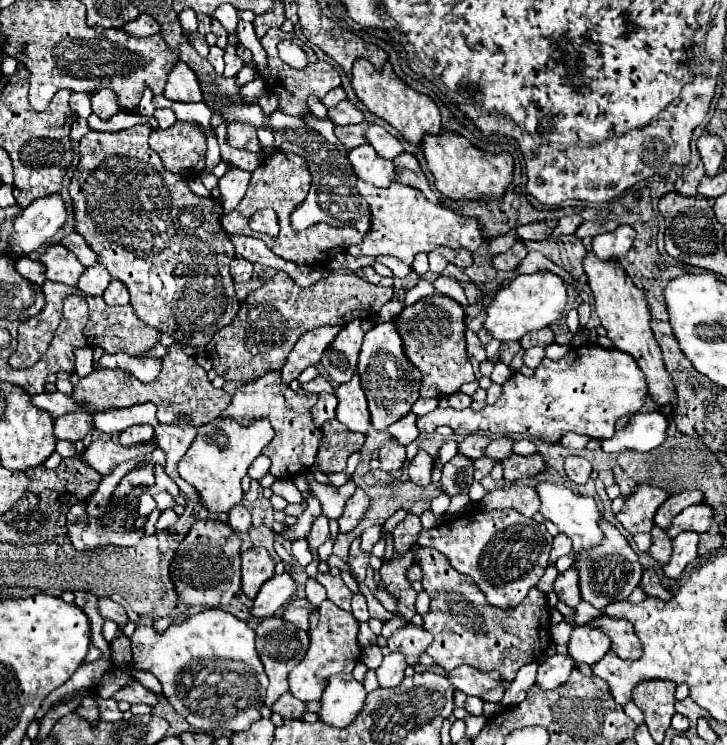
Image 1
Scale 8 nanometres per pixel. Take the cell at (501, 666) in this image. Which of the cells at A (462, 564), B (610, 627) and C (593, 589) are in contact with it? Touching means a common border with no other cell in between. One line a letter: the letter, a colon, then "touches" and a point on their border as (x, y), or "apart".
A: touches (473, 579)
B: apart
C: apart

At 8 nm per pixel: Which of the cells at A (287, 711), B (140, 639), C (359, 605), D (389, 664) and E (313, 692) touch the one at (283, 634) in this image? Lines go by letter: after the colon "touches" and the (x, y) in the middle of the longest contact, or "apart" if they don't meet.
A: touches (278, 697)
B: touches (263, 665)
C: apart
D: apart
E: touches (300, 661)

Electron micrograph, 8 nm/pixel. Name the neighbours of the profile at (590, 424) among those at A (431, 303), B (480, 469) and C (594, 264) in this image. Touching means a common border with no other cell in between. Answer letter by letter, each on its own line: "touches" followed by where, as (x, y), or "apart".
A: touches (448, 396)
B: apart
C: touches (637, 365)

